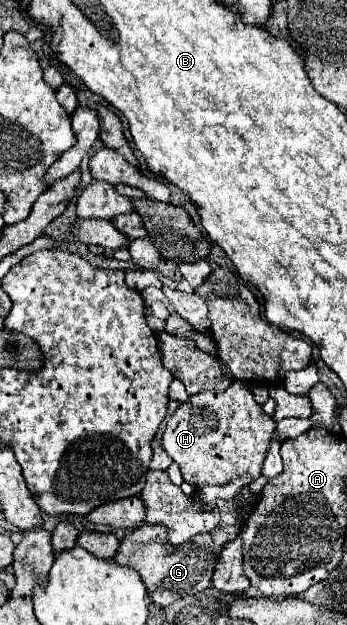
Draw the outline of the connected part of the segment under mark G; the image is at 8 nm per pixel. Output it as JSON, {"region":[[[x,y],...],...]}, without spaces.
{"region":[[[250,485],[242,487],[242,491],[234,499],[217,500],[215,504],[221,515],[218,526],[210,532],[195,535],[192,541],[188,541],[180,547],[170,545],[168,529],[164,525],[160,525],[160,523],[158,525],[142,525],[122,539],[114,561],[138,571],[138,575],[142,577],[152,601],[156,605],[166,607],[166,605],[178,601],[180,597],[186,597],[190,593],[198,593],[198,591],[212,585],[212,573],[214,573],[214,567],[218,563],[218,555],[220,555],[222,547],[226,547],[228,541],[236,539],[240,529],[242,529],[238,525],[240,515],[242,515],[238,511],[238,507],[252,511],[258,505],[258,501],[260,501],[260,493],[254,493],[250,489]]]}

